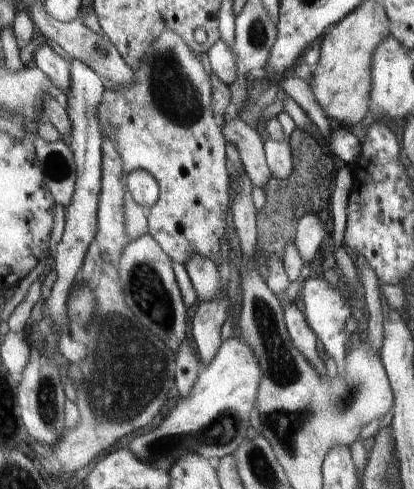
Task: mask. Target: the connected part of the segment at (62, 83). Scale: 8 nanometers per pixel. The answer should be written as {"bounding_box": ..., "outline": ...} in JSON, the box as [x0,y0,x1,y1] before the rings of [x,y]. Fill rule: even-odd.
{"bounding_box":[33,45,71,97],"outline":[[[42,45],[33,48],[36,67],[59,88],[59,92],[66,97],[71,88],[71,66],[64,60],[62,53],[53,48]]]}

